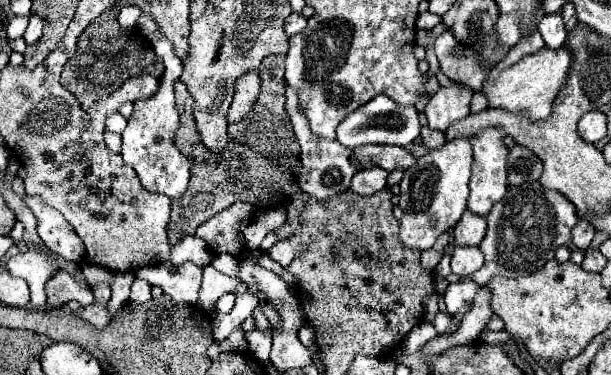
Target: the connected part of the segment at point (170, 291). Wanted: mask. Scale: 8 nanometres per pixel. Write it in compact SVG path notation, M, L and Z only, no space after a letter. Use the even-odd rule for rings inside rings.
M185 262L185 264L157 264L157 266L143 266L135 272L137 278L147 280L149 284L157 284L163 292L179 306L197 304L199 286L201 286L201 268Z

